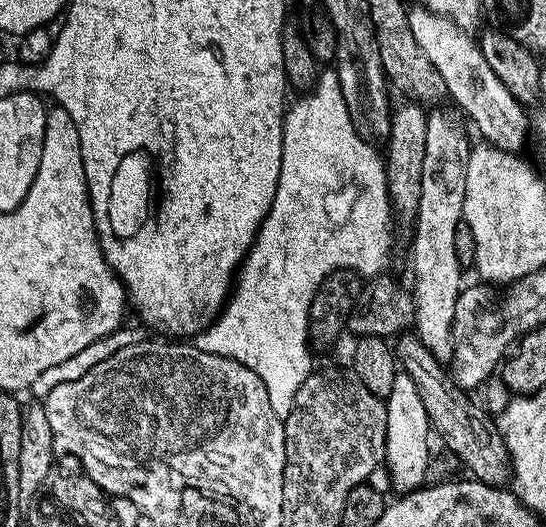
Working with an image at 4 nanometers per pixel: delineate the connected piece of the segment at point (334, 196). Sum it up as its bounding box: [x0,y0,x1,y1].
[195,69,395,393]

